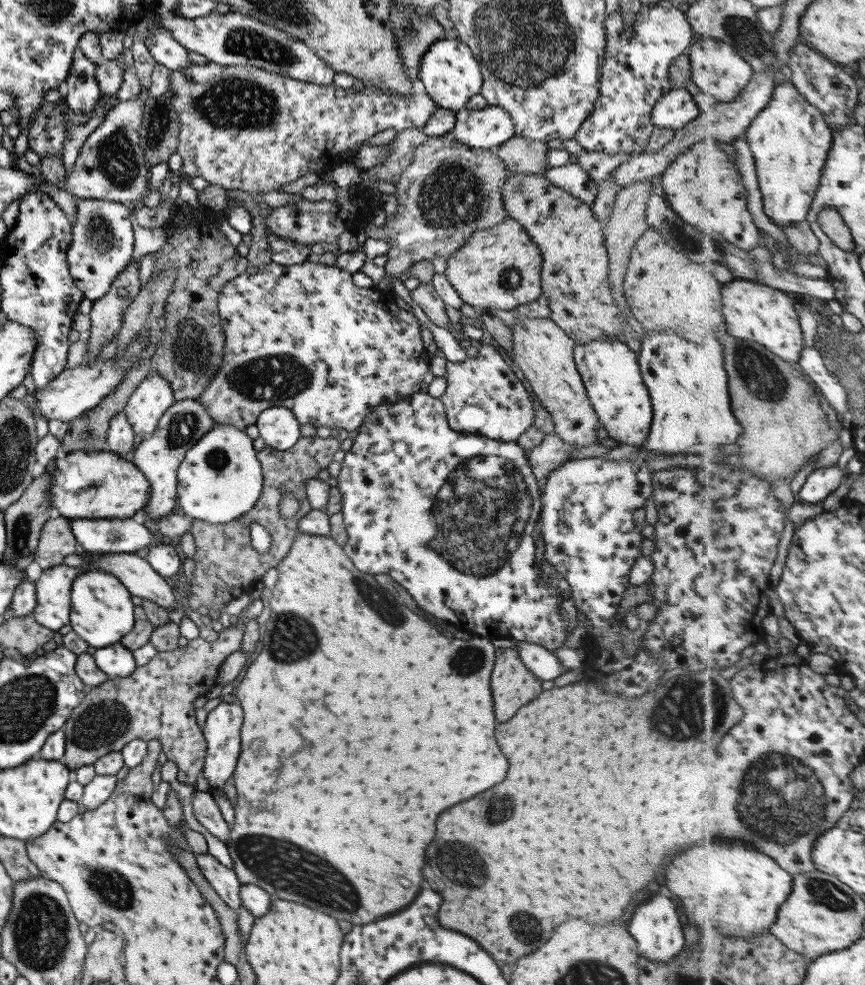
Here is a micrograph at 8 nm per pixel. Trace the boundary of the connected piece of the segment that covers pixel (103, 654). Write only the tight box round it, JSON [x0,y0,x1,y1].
[93,643,137,678]

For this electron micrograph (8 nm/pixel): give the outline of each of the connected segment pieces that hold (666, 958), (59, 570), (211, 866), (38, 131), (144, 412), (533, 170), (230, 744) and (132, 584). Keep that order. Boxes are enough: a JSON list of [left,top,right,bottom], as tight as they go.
[[627,894,691,962],[32,563,88,631],[196,853,241,911],[29,102,98,158],[123,370,174,436],[495,135,549,174],[203,702,242,792],[89,553,178,612]]

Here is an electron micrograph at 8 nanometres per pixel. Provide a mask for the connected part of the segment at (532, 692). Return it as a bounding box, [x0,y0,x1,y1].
[492,643,542,722]

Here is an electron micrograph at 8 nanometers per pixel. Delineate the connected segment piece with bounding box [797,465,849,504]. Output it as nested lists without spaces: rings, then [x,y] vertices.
[[[838,465],[815,469],[797,498],[808,504],[824,502],[842,486],[844,476],[846,480],[848,474],[849,471],[846,468],[842,469]]]

